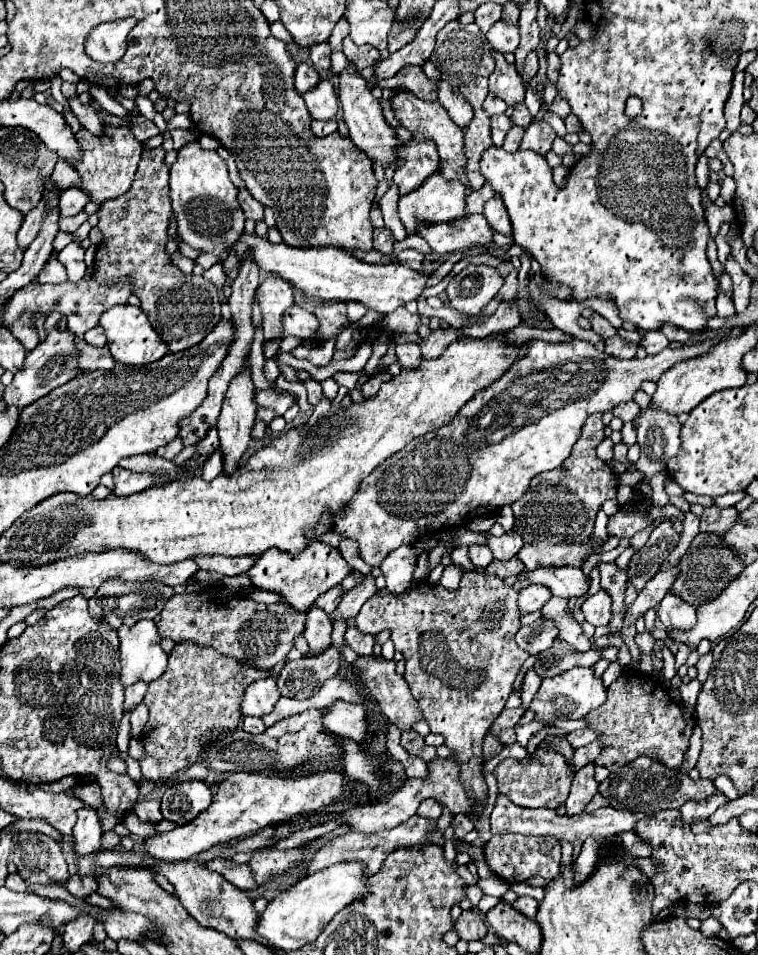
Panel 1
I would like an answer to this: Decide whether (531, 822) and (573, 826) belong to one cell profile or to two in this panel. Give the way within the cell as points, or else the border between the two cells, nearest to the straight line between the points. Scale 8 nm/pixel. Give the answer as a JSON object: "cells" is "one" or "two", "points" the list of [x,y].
{"cells":"one","points":[[550,827]]}

